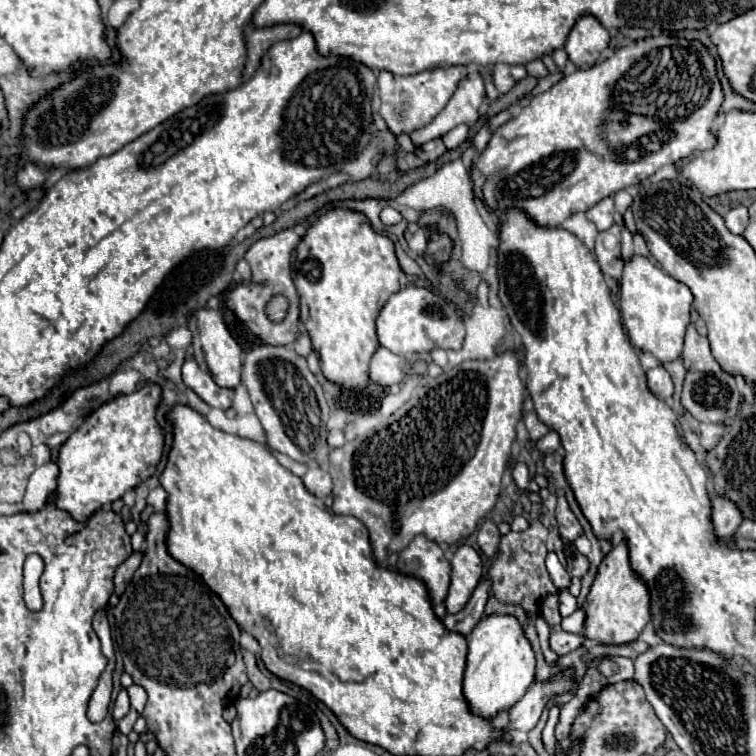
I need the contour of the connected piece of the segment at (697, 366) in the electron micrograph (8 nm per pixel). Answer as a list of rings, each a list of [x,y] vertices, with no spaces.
[[[694,320],[690,322],[684,338],[684,352],[682,352],[684,368],[686,370],[700,370],[700,372],[716,372],[720,366],[710,352],[708,338],[700,336],[694,328]]]

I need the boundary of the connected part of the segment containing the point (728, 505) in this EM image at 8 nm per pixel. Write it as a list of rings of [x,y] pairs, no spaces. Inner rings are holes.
[[[712,496],[712,526],[714,526],[714,536],[722,542],[732,540],[736,528],[742,522],[742,514],[738,512],[736,504],[722,496]]]

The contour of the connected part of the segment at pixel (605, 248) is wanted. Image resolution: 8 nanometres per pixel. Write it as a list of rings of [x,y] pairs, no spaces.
[[[614,224],[596,236],[596,256],[604,276],[620,280],[622,276],[622,256],[620,256],[620,226]]]

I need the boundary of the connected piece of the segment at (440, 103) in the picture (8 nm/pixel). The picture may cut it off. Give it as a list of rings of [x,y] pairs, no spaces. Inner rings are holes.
[[[466,66],[438,68],[438,70],[420,72],[414,76],[398,76],[392,72],[380,72],[378,74],[378,94],[382,100],[380,116],[386,120],[388,130],[394,136],[400,136],[400,134],[412,134],[414,130],[430,124],[430,120],[434,120],[434,116],[442,112],[442,108],[448,104],[458,82],[466,74],[468,74]]]

